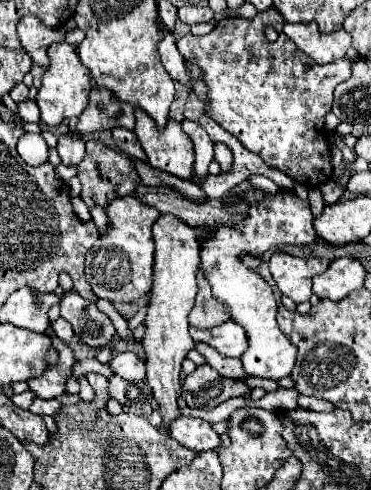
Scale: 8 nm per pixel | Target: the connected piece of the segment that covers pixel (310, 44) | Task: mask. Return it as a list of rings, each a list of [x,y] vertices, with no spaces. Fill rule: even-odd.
[[[285,23],[283,33],[315,63],[333,63],[345,57],[351,47],[351,35],[343,29],[333,33],[321,33],[317,23]]]

